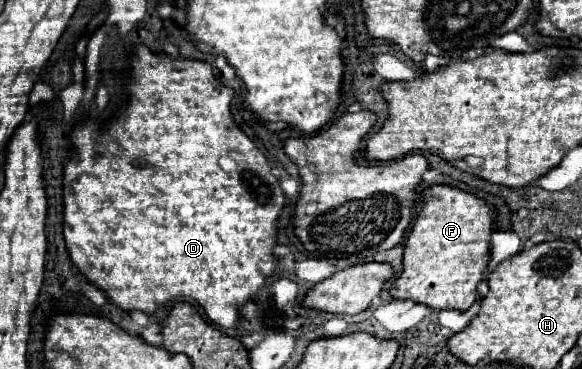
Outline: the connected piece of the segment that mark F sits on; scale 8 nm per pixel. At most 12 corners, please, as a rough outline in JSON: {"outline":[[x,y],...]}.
{"outline":[[425,189],[393,299],[469,309],[495,209]]}

